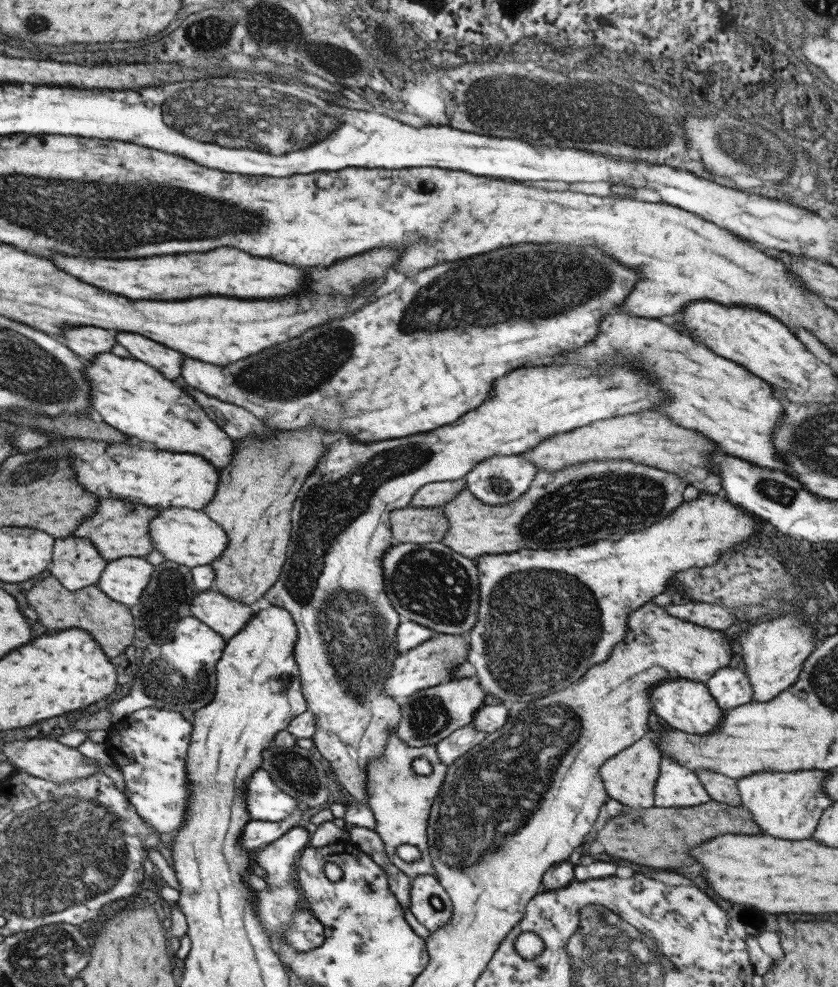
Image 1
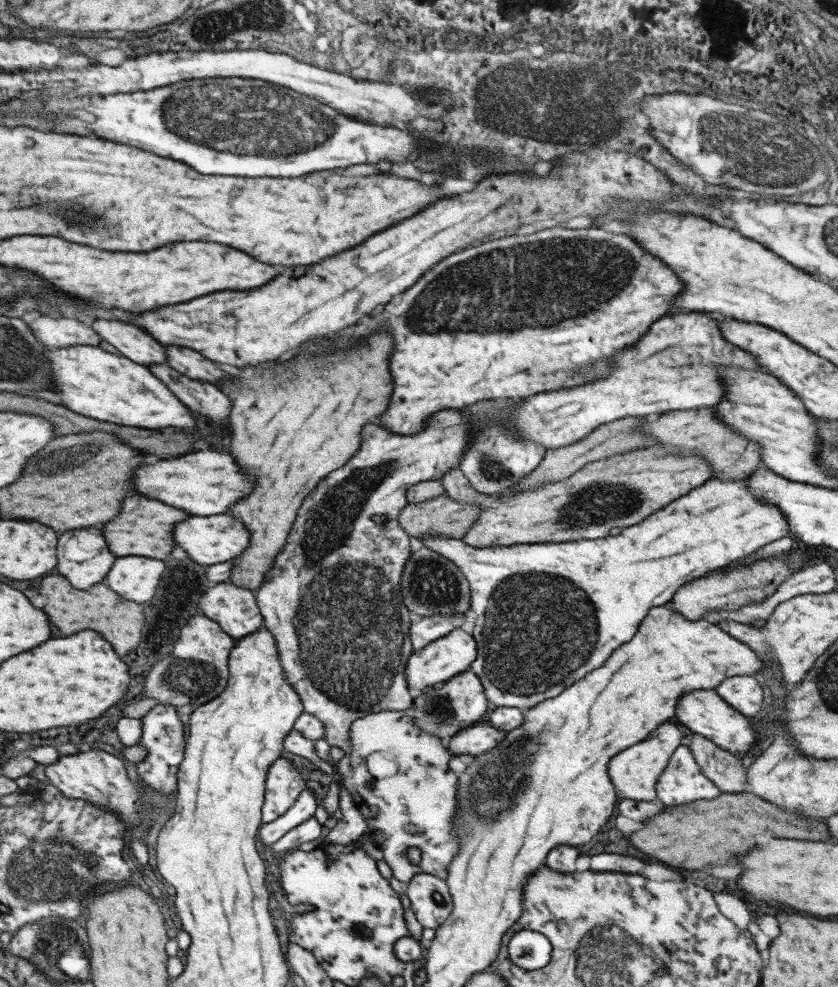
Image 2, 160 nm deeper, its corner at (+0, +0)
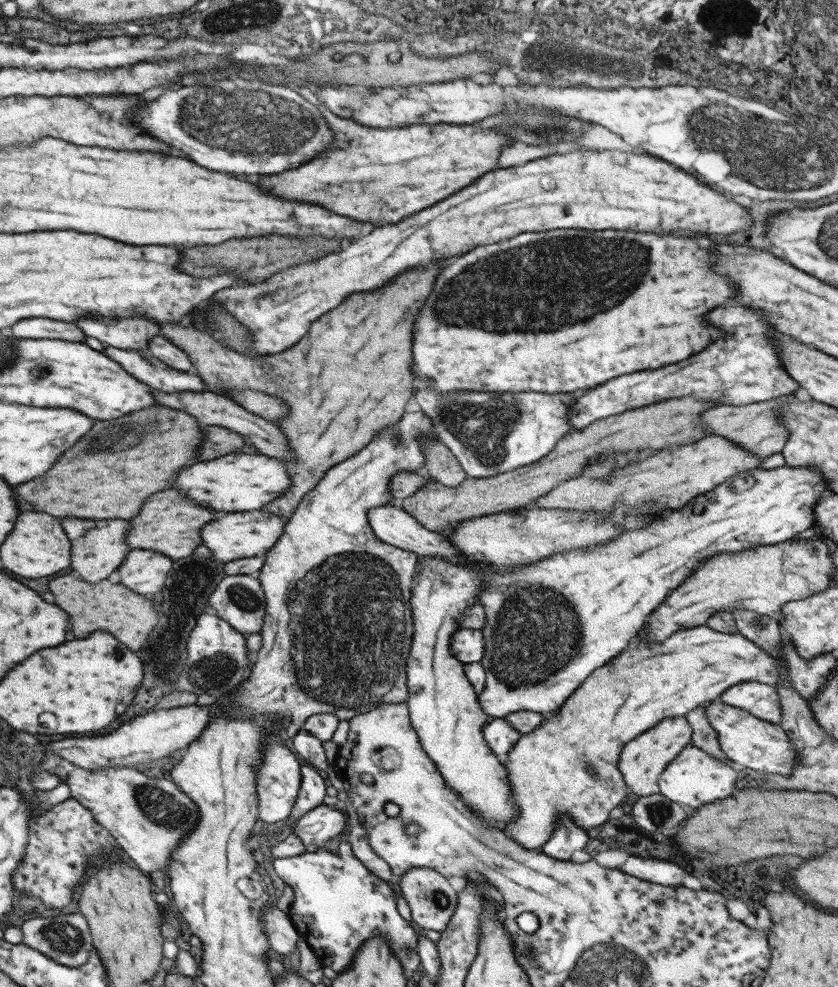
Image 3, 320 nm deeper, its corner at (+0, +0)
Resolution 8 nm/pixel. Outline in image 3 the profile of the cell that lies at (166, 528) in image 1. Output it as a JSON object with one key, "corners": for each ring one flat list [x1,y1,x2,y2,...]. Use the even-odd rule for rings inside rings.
{"corners":[[263,510,223,513,199,531,200,544,211,550,211,558,221,564,267,552,281,537,288,520]]}

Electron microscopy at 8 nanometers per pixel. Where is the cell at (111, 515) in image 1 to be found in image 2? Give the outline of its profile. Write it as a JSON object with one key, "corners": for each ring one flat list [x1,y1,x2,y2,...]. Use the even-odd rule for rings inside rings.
{"corners":[[131,496,123,499,123,506,113,521,100,526,103,538,108,549,116,558,121,556,143,556,154,560,164,561,168,559,169,552,173,548,173,525,191,516,183,510,171,508,167,504,161,504,159,500,145,498,145,496]]}

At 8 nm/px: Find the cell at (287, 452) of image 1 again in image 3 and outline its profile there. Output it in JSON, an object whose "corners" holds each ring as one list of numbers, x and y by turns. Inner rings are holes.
{"corners":[[451,258,441,262,431,261,422,267,410,268,395,275,388,283,369,292,346,296,335,308,322,314,310,325,308,332,293,346,273,355,247,356,221,346,206,332,177,322,163,324,159,334,180,348,197,375,201,377,205,390,226,394,244,388,258,390,268,395,277,395,287,406,288,413,282,420,273,423,287,437,292,458,280,460,291,477,291,487,271,503,259,510,289,520,301,498,311,492,315,483,333,465,361,450,382,428,397,422,407,400,414,392,416,376,411,370,411,346,414,334,413,321,434,288,434,280]]}

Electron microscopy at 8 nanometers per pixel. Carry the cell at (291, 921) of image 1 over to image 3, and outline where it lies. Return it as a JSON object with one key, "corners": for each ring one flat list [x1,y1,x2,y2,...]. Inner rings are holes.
{"corners":[[321,803,296,820,294,833,305,846,323,845,346,830,345,820,346,815,341,808]]}

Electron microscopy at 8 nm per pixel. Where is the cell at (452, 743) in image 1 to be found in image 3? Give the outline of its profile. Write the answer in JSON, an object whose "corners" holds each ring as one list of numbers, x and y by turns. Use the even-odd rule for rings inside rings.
{"corners":[[493,719,484,725,482,735,487,746,501,763,506,760,507,754,515,746,521,734,511,728,505,719]]}

